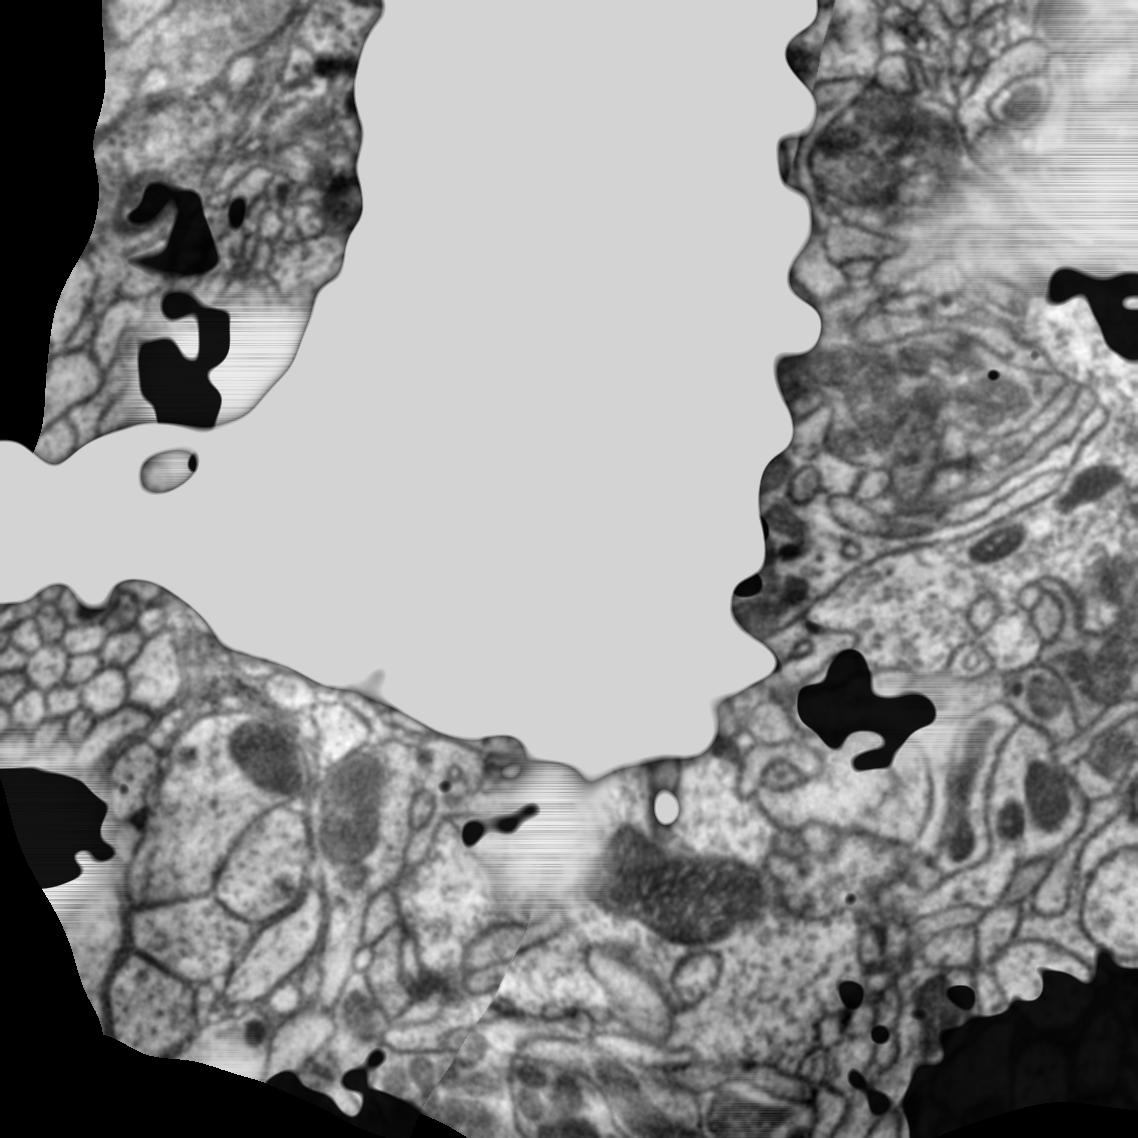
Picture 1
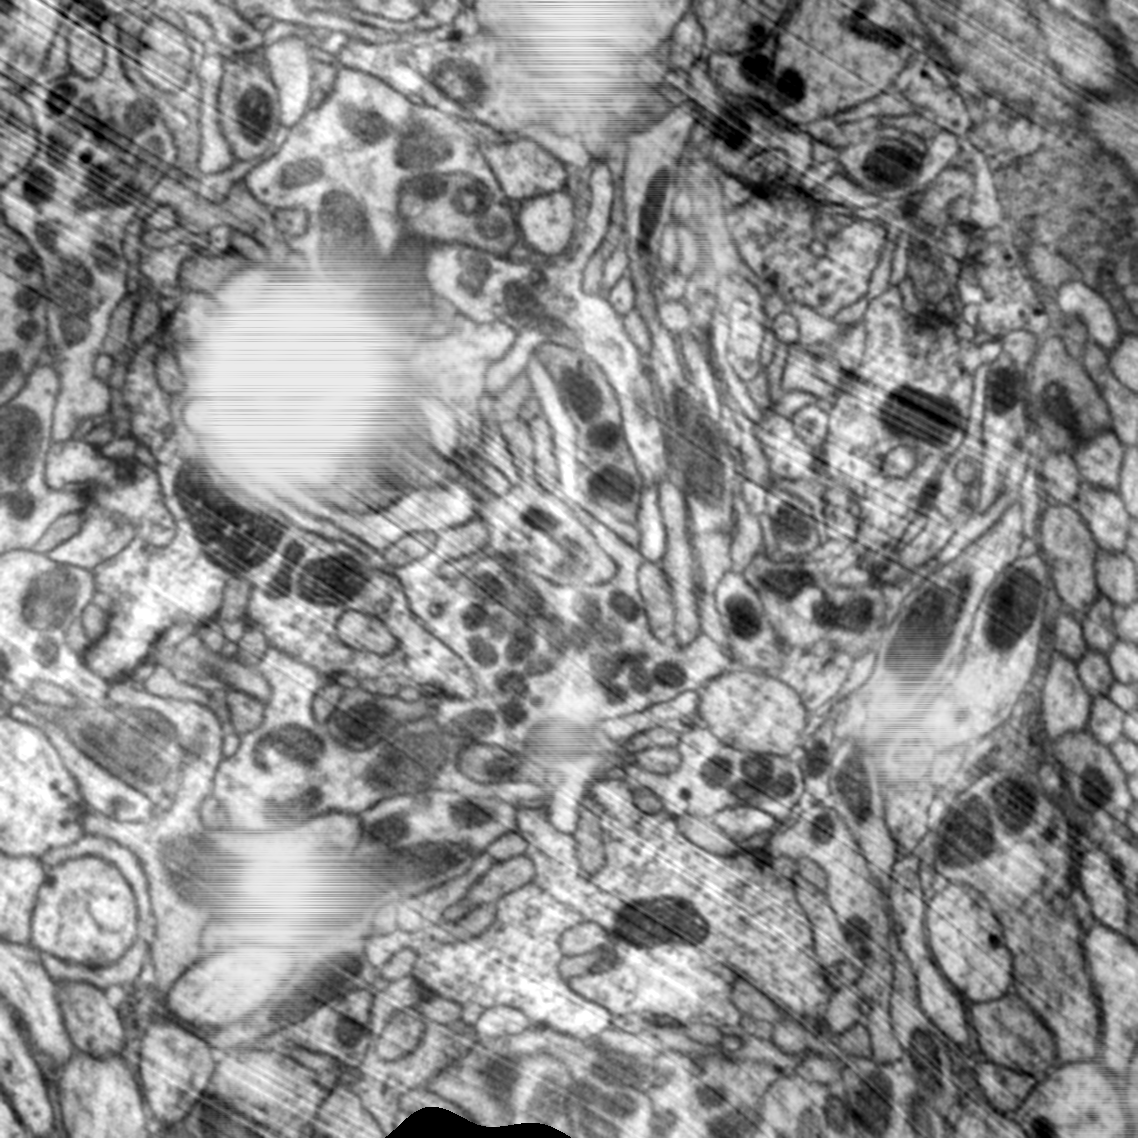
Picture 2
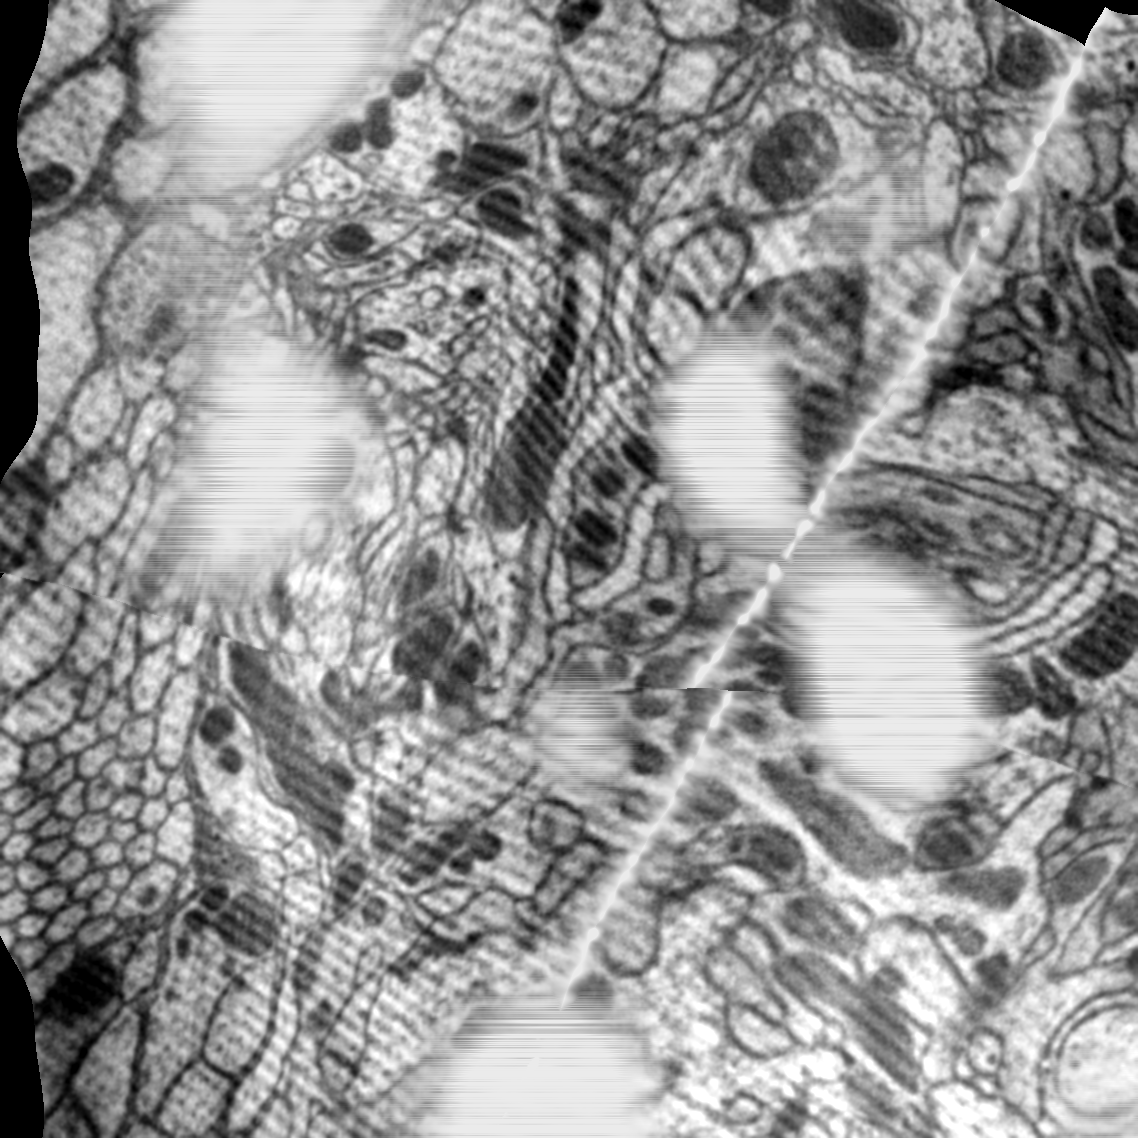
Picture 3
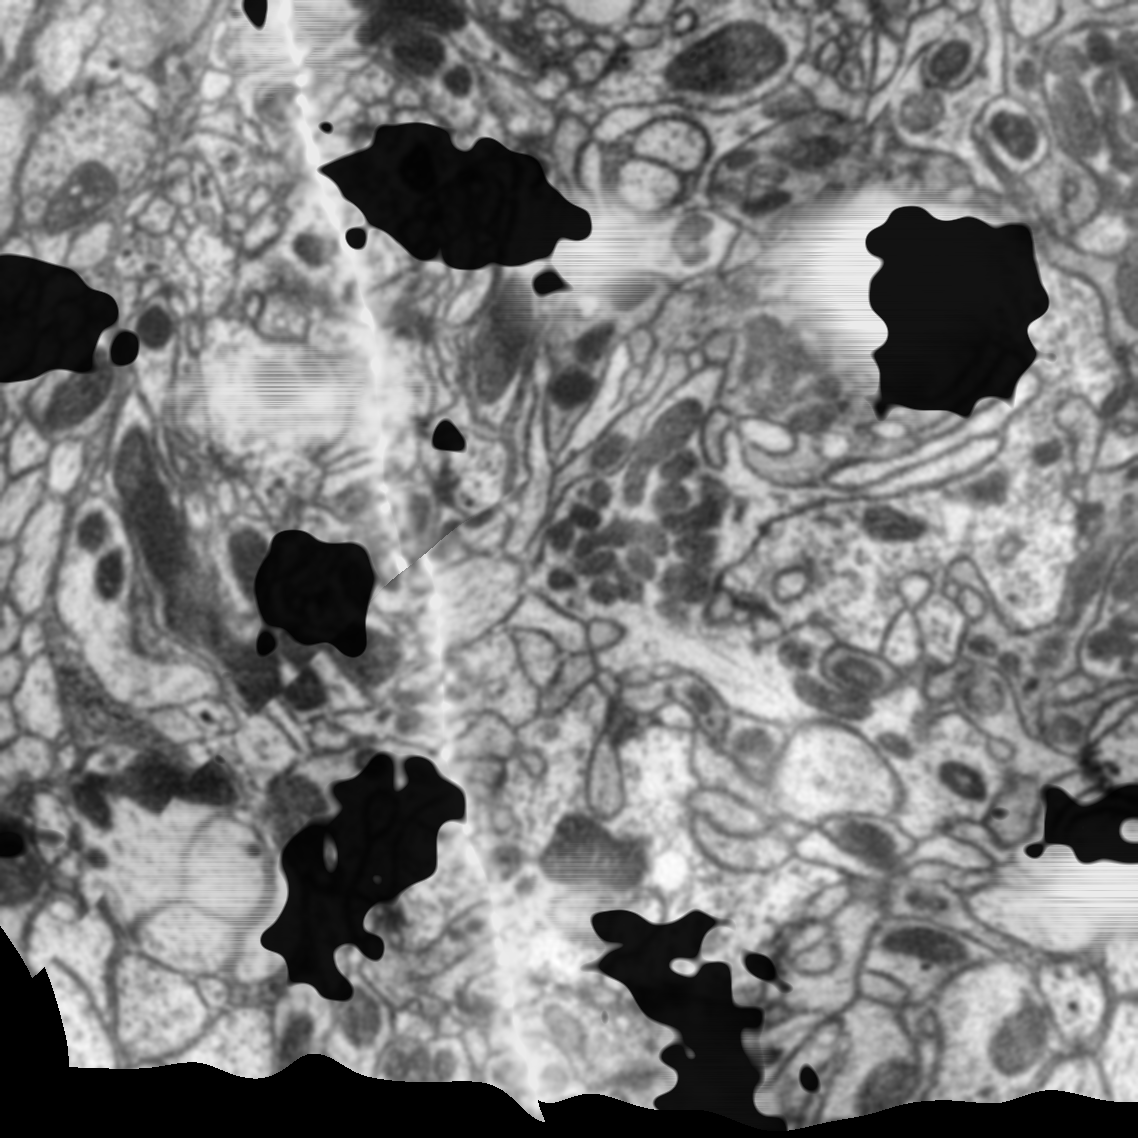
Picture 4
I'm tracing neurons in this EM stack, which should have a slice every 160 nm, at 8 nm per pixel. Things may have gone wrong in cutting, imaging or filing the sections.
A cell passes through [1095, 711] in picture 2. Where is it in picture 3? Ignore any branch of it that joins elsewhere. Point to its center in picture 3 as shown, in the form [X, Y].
[139, 852]

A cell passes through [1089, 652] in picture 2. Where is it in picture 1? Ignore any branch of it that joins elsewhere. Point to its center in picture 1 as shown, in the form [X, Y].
[120, 648]

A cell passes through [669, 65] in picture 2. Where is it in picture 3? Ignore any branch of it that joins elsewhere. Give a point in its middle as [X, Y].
[565, 108]

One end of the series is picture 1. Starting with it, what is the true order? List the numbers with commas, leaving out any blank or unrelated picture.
1, 4, 3, 2

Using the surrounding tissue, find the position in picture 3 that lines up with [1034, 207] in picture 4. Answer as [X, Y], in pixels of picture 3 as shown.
[1073, 386]

